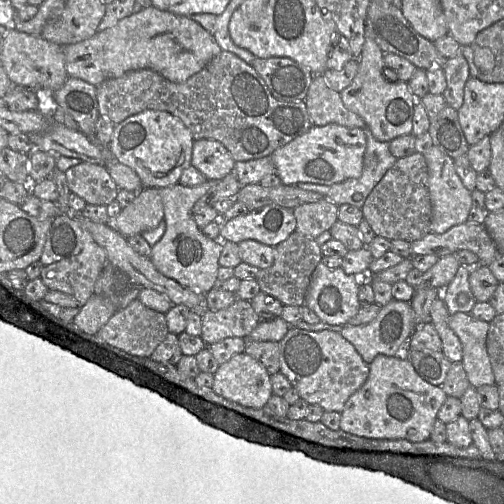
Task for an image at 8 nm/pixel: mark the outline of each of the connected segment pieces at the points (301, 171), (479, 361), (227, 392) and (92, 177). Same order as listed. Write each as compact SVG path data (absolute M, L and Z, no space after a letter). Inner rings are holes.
M331 123L323 126L312 125L306 132L276 149L270 157L275 174L284 185L332 185L361 176L366 148L367 140L363 129Z
M471 314L449 316L449 327L462 346L462 365L470 386L495 385L495 377L487 352L489 323L477 320Z
M245 352L219 365L213 376L213 392L244 407L261 409L273 395L271 375Z
M82 162L65 172L69 189L87 204L109 205L120 190L103 165Z

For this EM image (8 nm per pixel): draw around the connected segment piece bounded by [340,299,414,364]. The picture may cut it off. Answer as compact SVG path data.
M392 299L381 307L377 317L366 325L344 325L341 335L350 342L360 354L365 363L370 364L378 355L396 356L407 346L414 332L414 313L410 303Z

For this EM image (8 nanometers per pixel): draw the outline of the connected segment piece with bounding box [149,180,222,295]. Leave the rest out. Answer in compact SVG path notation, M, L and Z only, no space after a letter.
M207 180L198 186L187 187L180 184L159 188L163 202L166 229L161 239L152 246L149 259L164 276L193 291L205 295L213 289L217 281L219 257L222 243L207 238L197 226L192 208L204 196L214 182Z

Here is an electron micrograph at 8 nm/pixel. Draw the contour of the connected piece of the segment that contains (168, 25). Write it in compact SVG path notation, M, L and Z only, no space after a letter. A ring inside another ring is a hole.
M153 5L121 19L117 24L104 31L98 31L87 40L63 48L69 77L82 79L94 86L98 86L105 80L118 78L127 72L140 69L151 69L171 82L184 83L192 75L202 70L221 51L215 38L199 23L187 16L160 10Z

